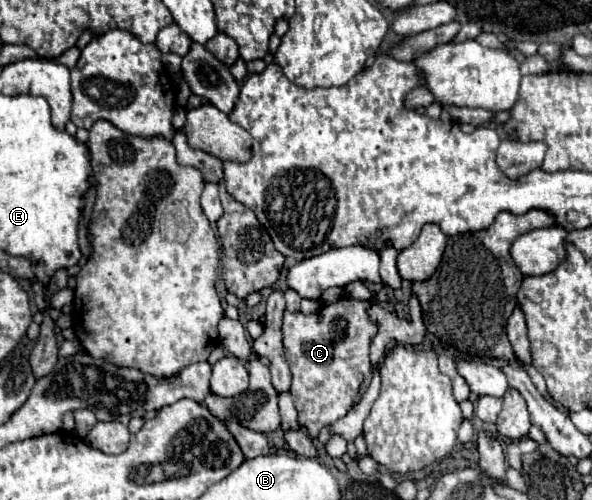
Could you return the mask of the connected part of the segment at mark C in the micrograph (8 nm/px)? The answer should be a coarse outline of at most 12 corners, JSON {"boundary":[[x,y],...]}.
{"boundary":[[370,301],[284,311],[290,395],[310,437],[352,409]]}

